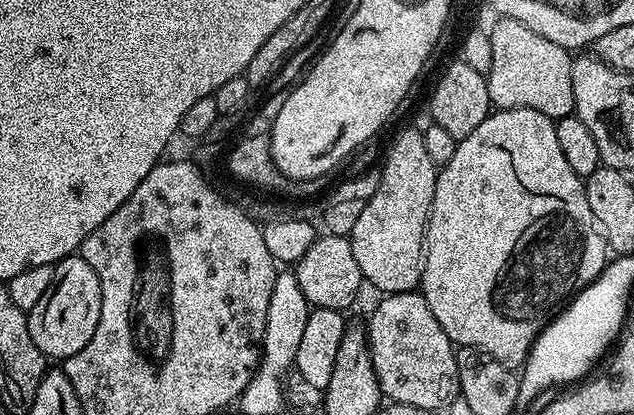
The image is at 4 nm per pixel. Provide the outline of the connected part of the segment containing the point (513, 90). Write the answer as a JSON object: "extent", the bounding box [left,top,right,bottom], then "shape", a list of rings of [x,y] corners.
{"extent":[486,17,575,121],"shape":[[[502,17],[494,21],[496,23],[489,27],[493,61],[486,73],[492,108],[537,109],[537,113],[545,113],[552,121],[572,114],[575,109],[572,52],[553,45],[553,41],[541,37],[541,33],[533,33],[533,29],[521,25],[521,21]]]}

